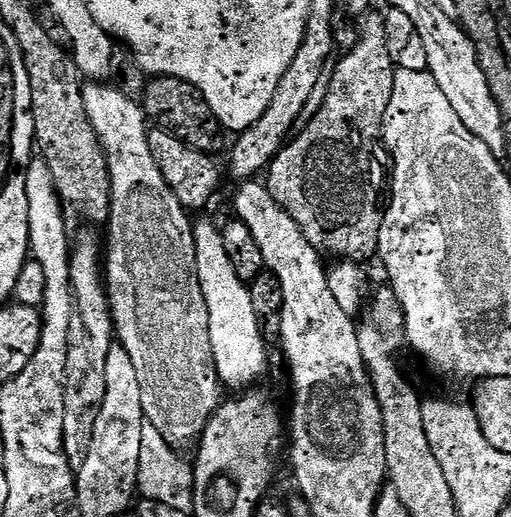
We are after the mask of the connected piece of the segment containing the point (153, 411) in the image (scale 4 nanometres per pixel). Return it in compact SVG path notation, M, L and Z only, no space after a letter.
M92 82L85 87L84 105L94 130L100 138L100 144L108 154L108 172L112 175L112 206L110 209L110 225L112 224L112 237L106 240L106 287L108 300L112 303L112 318L114 332L119 343L130 354L130 362L134 362L134 370L138 370L138 382L142 386L142 406L147 423L157 428L167 438L169 444L177 449L184 450L187 444L195 445L207 430L212 415L218 411L222 403L222 385L220 375L214 362L214 350L210 342L210 310L206 310L206 298L202 294L202 286L198 282L198 270L196 269L196 238L194 235L194 220L189 209L180 203L174 194L172 187L166 182L158 162L150 148L148 133L150 120L143 107L133 97L128 96L119 87L103 88L100 82Z

